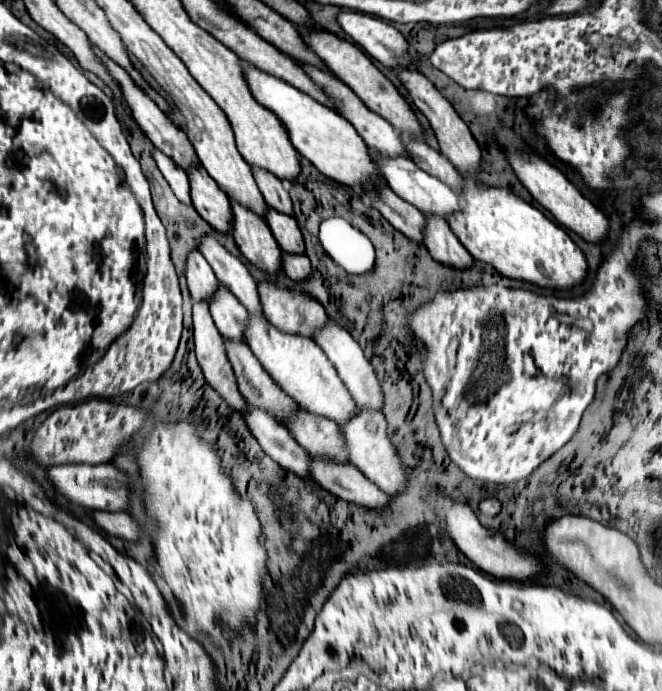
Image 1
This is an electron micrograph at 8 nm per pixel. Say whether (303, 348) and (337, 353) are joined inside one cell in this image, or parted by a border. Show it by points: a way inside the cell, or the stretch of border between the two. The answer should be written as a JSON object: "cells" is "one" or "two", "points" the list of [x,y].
{"cells":"two","points":[[315,340],[336,368],[340,379],[352,394],[358,407]]}

